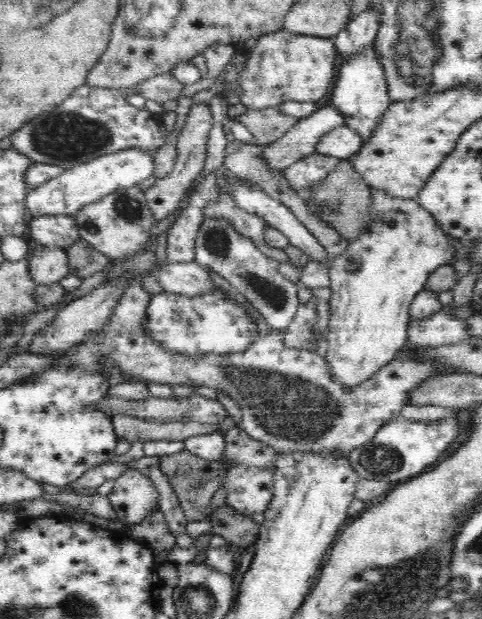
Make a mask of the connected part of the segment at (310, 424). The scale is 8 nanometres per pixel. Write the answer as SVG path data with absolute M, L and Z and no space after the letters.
M150 249L147 253L144 253L140 256L132 257L131 260L124 262L123 264L118 264L112 268L112 272L108 272L108 280L116 280L120 276L128 276L128 274L134 274L134 280L124 288L124 294L118 296L116 306L113 307L113 313L106 319L105 326L101 327L98 334L92 334L90 338L86 336L86 340L82 341L82 344L78 344L78 348L72 348L68 352L63 352L62 356L48 356L45 355L42 357L42 360L46 362L66 362L68 366L76 366L76 368L82 368L82 370L88 370L88 373L91 376L106 376L108 378L108 368L104 366L106 362L114 364L118 370L122 370L124 376L128 376L130 380L128 382L152 382L152 384L166 384L166 386L208 386L212 390L220 390L224 392L226 397L229 397L229 400L236 401L236 404L241 408L244 417L240 420L242 422L242 429L244 432L248 433L251 437L254 437L257 441L261 441L266 445L271 446L277 454L288 454L288 452L332 452L335 450L337 454L349 454L349 452L364 443L367 443L376 433L377 430L385 425L387 422L400 417L400 411L404 406L408 405L409 400L409 391L413 391L424 379L435 377L436 375L448 375L448 373L436 373L433 372L433 369L430 366L426 365L424 361L406 361L406 360L393 360L389 364L386 364L384 368L377 370L370 378L365 379L364 382L361 382L359 385L348 389L346 385L338 383L332 379L332 373L330 373L330 366L326 362L324 356L321 352L312 352L312 350L302 350L300 347L288 347L284 342L283 333L280 332L270 332L267 336L259 336L257 339L253 339L251 343L244 350L234 351L232 354L208 354L204 356L198 356L197 359L192 359L191 356L186 354L179 354L178 352L164 352L160 348L161 344L158 344L158 341L150 340L146 334L144 334L144 328L142 324L146 324L146 308L150 304L152 295L148 294L144 288L142 288L142 278L148 274L148 272L154 272L154 270L159 270L165 265L168 265L167 260L158 260L154 249Z

